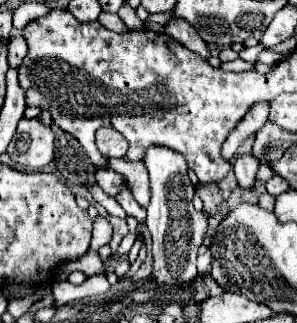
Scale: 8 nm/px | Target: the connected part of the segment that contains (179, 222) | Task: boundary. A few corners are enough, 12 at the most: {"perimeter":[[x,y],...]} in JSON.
{"perimeter":[[147,149],[145,223],[153,279],[179,287],[197,275],[207,215],[191,203],[187,163]]}

